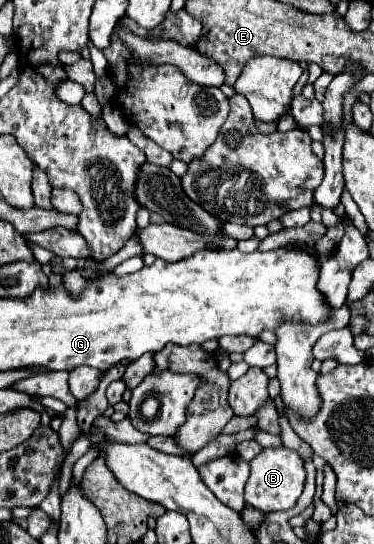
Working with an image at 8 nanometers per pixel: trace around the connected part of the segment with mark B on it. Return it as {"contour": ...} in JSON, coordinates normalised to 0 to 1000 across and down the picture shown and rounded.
{"contour":[[[762,820],[709,824],[682,846],[671,846],[671,875],[655,893],[655,923],[698,941],[773,938],[805,912],[810,890],[816,890],[810,842],[789,827],[773,827]]]}

